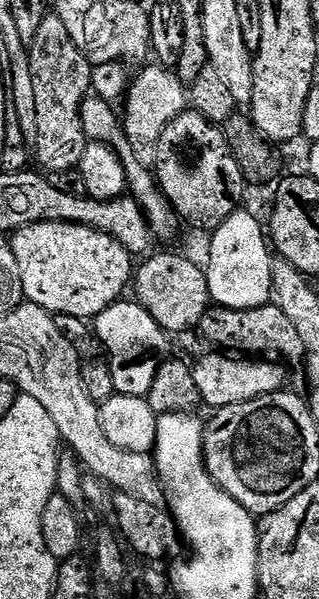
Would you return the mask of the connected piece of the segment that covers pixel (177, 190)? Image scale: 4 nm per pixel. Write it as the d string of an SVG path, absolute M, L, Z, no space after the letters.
M185 110L178 115L176 128L182 136L192 136L202 146L202 162L196 170L180 168L176 162L176 154L170 152L168 138L160 136L158 161L156 163L156 179L158 187L170 204L178 213L179 221L191 224L194 228L218 228L233 212L239 211L242 195L248 191L244 174L240 174L240 166L236 166L236 158L232 158L232 150L228 150L225 131L217 123L209 121L195 110Z

